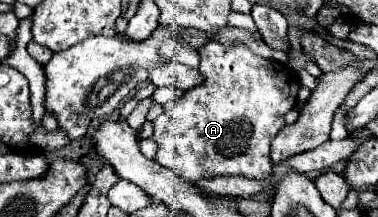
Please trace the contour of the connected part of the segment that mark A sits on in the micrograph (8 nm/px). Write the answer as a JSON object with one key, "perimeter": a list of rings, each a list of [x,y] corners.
{"perimeter":[[[209,42],[205,44],[203,48],[199,48],[199,56],[201,56],[201,64],[199,64],[199,70],[203,72],[205,76],[205,82],[197,88],[191,88],[187,90],[181,98],[169,102],[163,106],[163,114],[159,118],[155,118],[153,122],[153,140],[157,142],[159,150],[157,150],[157,156],[155,160],[161,164],[161,166],[167,166],[171,168],[175,174],[179,174],[183,180],[195,184],[197,180],[201,178],[215,178],[215,176],[245,176],[245,178],[253,178],[253,180],[263,180],[267,186],[265,190],[271,188],[271,172],[273,172],[273,162],[271,162],[271,156],[269,156],[269,148],[271,148],[271,140],[279,134],[279,130],[285,126],[285,120],[283,116],[297,104],[297,92],[299,92],[299,76],[293,68],[287,68],[285,64],[279,64],[279,62],[271,62],[271,60],[265,60],[261,56],[255,56],[249,48],[237,44],[233,48],[225,48],[217,42]]]}

